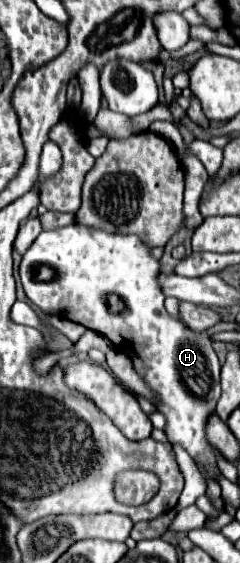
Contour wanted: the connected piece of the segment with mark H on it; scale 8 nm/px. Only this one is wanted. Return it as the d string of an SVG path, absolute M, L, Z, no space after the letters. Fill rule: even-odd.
M76 223L58 227L52 231L42 231L36 237L36 241L28 247L28 251L22 255L22 263L20 263L20 279L22 279L26 297L48 315L62 315L68 321L80 323L92 331L102 333L114 343L118 351L126 353L132 359L134 369L144 377L144 381L160 397L160 405L156 407L168 419L168 427L166 427L168 441L180 443L190 453L192 459L200 459L206 471L212 477L216 477L218 467L216 467L212 447L206 441L204 425L206 425L208 415L216 409L216 401L220 397L220 363L208 339L208 333L190 331L188 327L182 325L182 321L170 319L170 315L164 309L166 295L162 293L160 281L158 281L160 273L162 273L160 259L152 257L152 247L140 237L116 235L116 233L108 233L102 229L76 225ZM40 267L50 267L54 271L54 279L40 281L38 279ZM110 293L116 293L118 297L124 299L124 305L126 305L124 311L112 313L108 309L106 295Z

